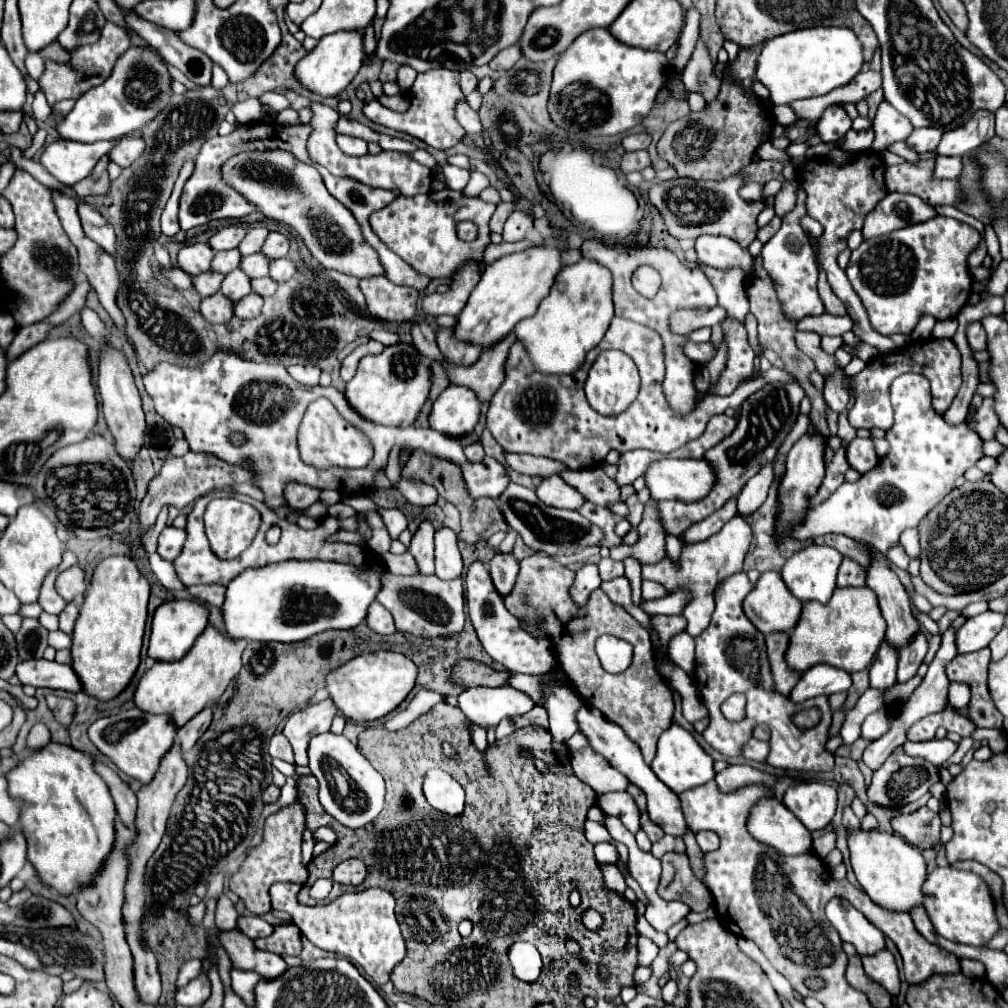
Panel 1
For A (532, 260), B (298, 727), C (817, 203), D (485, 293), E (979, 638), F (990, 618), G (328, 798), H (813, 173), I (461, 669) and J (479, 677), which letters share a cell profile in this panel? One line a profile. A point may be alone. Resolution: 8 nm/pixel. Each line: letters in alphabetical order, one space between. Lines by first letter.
A D
B
C H
E F
G
I J

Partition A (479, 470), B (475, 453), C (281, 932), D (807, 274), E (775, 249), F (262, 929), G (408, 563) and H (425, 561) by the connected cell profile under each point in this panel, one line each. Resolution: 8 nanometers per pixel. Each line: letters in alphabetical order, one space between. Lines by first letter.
A
B
C
D E
F
G
H

